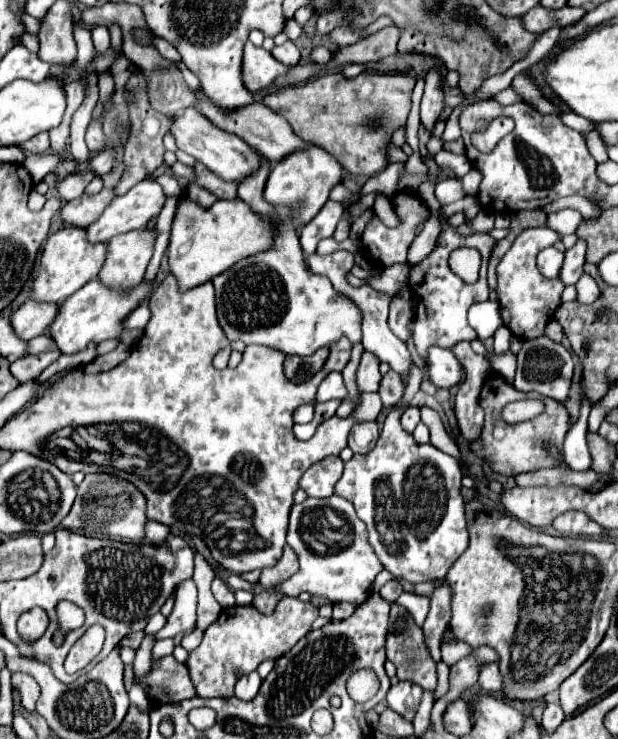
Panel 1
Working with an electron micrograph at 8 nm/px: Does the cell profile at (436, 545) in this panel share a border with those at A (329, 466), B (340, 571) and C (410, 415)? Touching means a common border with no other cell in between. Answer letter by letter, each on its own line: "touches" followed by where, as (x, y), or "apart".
A: touches (339, 478)
B: touches (365, 527)
C: touches (401, 422)

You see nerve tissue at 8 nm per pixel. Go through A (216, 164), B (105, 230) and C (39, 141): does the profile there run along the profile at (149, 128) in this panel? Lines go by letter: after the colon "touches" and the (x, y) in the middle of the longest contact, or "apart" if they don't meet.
A: touches (170, 123)
B: touches (130, 187)
C: apart

